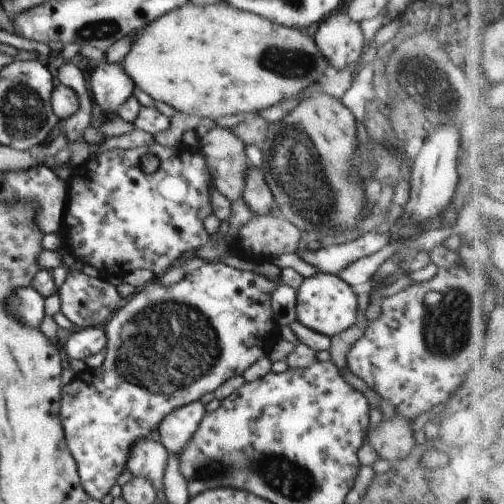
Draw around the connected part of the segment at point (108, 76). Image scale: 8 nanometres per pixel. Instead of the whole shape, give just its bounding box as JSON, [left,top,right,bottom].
[90,61,134,115]

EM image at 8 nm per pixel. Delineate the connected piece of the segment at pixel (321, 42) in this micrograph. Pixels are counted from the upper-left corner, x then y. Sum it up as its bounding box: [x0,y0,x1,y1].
[314,13,366,71]

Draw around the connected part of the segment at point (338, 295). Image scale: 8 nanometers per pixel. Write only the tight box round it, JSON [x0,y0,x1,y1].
[296,272,358,338]

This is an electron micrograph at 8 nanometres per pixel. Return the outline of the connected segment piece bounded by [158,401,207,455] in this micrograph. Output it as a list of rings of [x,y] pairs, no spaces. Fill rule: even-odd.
[[[200,401],[172,410],[158,424],[161,444],[167,451],[174,452],[176,455],[180,454],[186,448],[186,444],[190,442],[192,434],[198,428],[198,424],[200,424],[206,412],[204,404],[201,404]]]

